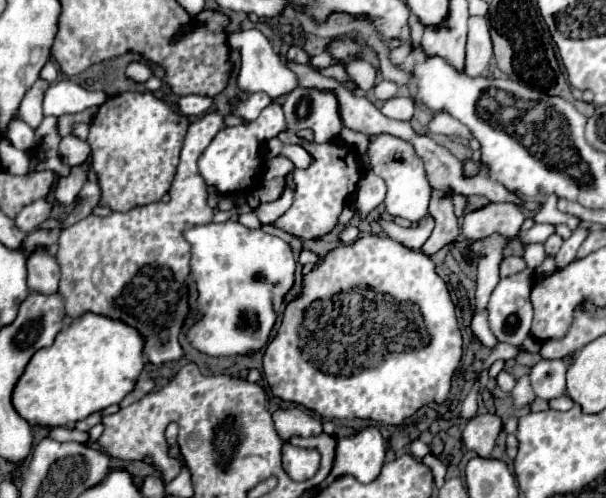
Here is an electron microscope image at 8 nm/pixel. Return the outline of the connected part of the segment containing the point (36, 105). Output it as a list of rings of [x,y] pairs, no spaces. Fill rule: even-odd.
[[[38,79],[38,81],[34,83],[34,87],[28,91],[26,99],[22,101],[20,119],[22,119],[24,123],[28,123],[32,129],[36,129],[36,127],[42,123],[42,119],[44,119],[44,115],[42,115],[42,95],[44,95],[44,91],[48,89],[48,85],[50,85],[48,81]]]

